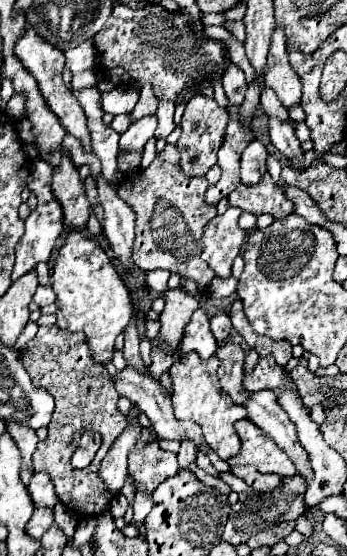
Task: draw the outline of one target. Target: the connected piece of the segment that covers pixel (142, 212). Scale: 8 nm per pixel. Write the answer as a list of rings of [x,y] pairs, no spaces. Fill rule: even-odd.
[[[165,145],[149,167],[125,175],[117,185],[117,193],[137,213],[137,237],[133,245],[137,267],[143,271],[179,271],[183,277],[193,279],[203,293],[215,275],[205,263],[201,263],[199,239],[201,227],[217,215],[217,207],[205,201],[205,191],[209,187],[207,179],[183,175],[183,171],[177,169],[177,161],[177,147]]]

